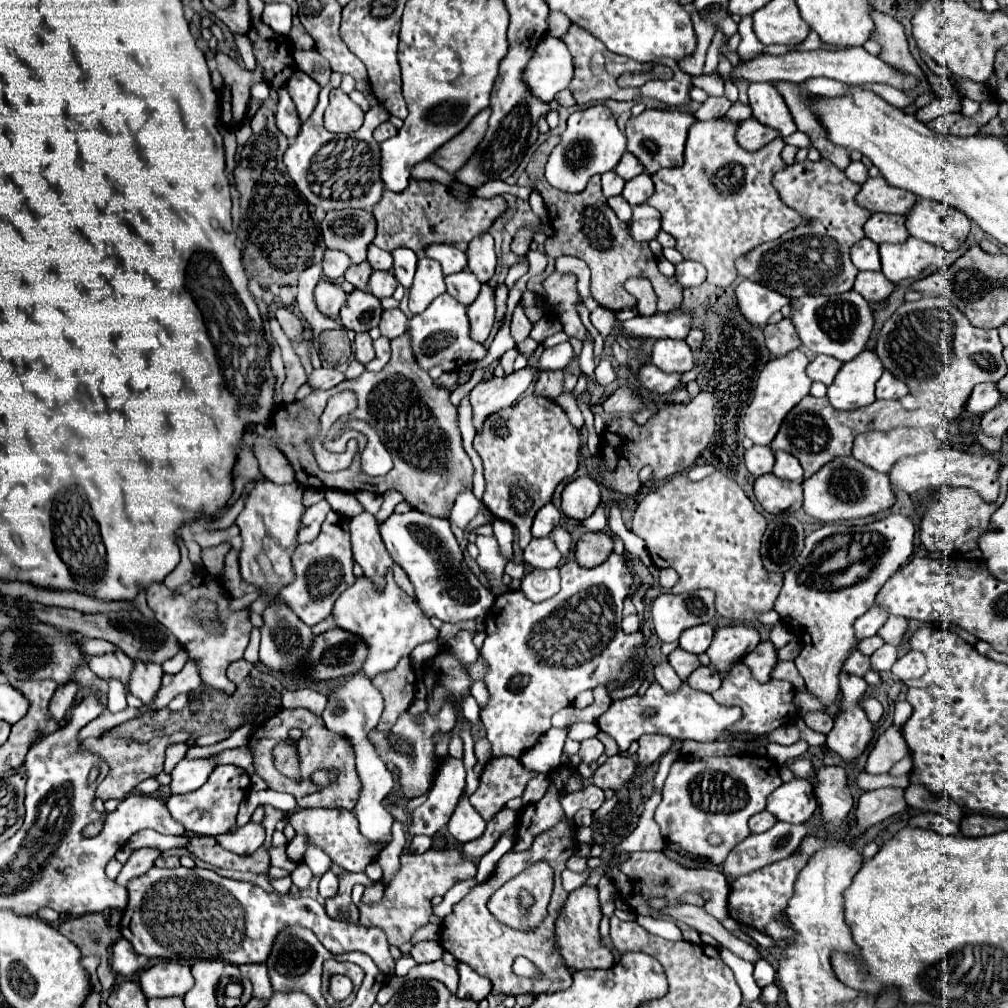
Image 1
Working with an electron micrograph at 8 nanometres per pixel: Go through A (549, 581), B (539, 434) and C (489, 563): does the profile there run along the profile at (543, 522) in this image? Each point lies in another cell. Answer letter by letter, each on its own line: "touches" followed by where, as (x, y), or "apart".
A: apart
B: touches (534, 518)
C: apart

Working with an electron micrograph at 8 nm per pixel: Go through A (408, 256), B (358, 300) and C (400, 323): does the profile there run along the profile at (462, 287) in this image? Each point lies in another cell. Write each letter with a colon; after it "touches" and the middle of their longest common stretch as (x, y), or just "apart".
A: apart
B: apart
C: apart

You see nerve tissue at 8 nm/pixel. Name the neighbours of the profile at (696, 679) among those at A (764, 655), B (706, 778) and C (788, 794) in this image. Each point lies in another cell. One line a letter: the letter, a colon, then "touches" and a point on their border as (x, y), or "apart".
A: apart
B: apart
C: apart

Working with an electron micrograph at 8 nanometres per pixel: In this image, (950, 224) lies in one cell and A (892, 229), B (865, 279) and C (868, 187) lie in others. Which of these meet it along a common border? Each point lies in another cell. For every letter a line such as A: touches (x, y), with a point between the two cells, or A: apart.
A: touches (906, 227)
B: apart
C: touches (912, 207)

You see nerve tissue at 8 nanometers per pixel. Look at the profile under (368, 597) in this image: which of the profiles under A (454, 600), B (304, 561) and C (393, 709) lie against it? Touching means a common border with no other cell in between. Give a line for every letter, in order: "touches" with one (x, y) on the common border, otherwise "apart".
A: touches (422, 611)
B: touches (340, 594)
C: touches (391, 668)

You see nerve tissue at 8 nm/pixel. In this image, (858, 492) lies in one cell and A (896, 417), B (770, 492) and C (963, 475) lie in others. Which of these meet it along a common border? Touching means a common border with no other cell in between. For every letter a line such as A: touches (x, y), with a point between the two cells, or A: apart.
A: touches (827, 464)
B: touches (803, 495)
C: touches (891, 481)

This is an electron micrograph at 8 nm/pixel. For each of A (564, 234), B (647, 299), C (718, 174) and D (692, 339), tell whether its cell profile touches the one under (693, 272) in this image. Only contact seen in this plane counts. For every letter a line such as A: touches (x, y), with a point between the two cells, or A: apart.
A: touches (678, 281)
B: apart
C: touches (703, 267)
D: apart

